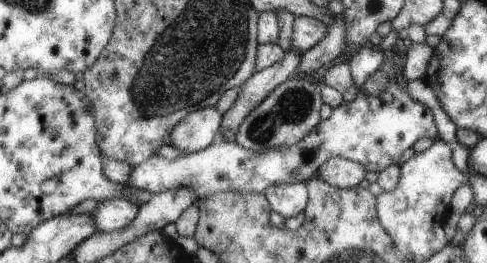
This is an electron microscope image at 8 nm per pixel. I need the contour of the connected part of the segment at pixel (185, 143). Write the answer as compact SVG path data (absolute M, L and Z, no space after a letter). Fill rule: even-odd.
M214 106L193 111L169 129L169 145L182 154L204 150L217 140L221 119Z

